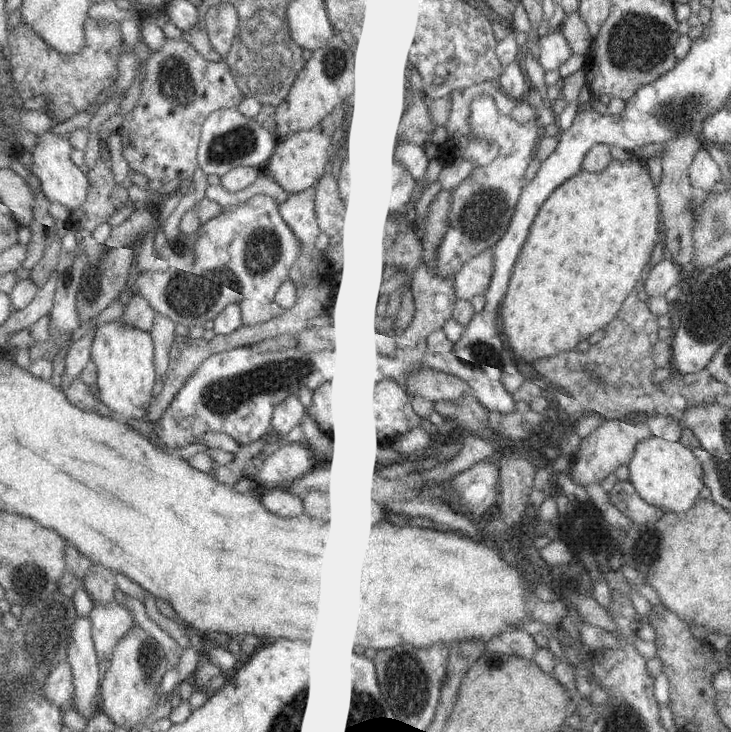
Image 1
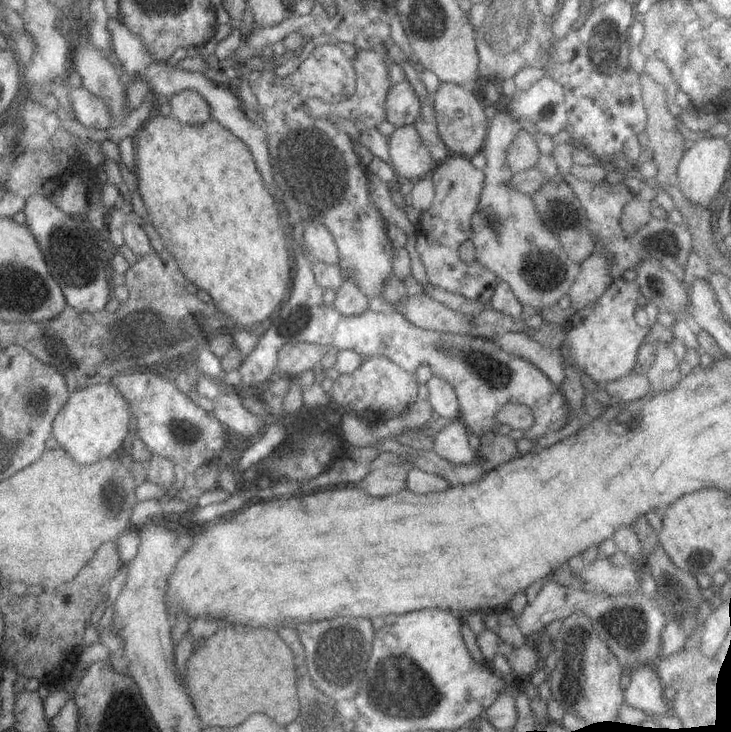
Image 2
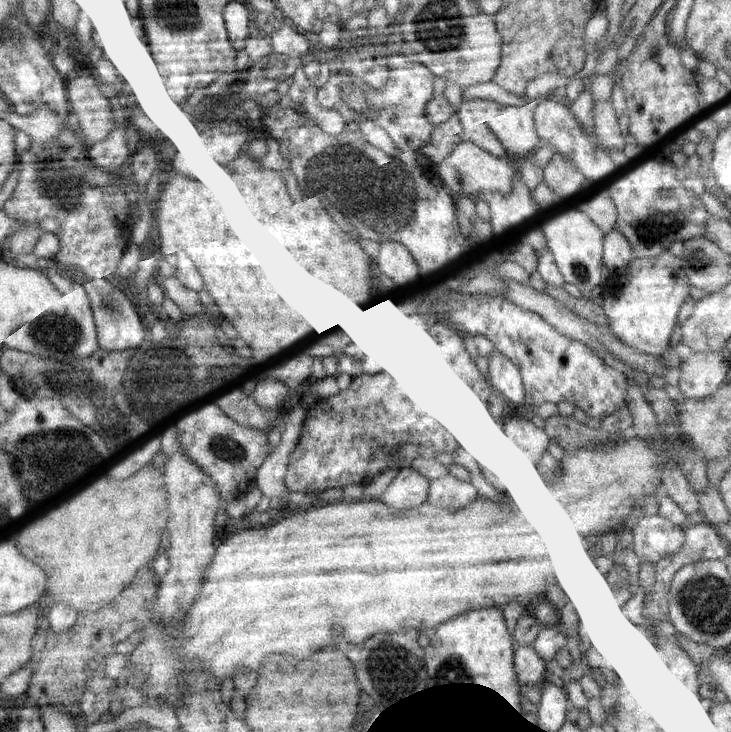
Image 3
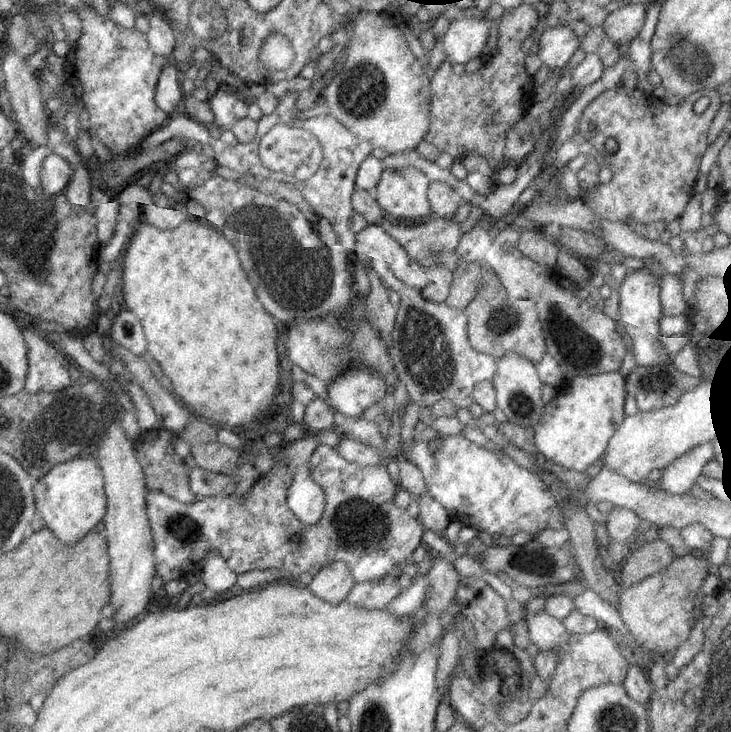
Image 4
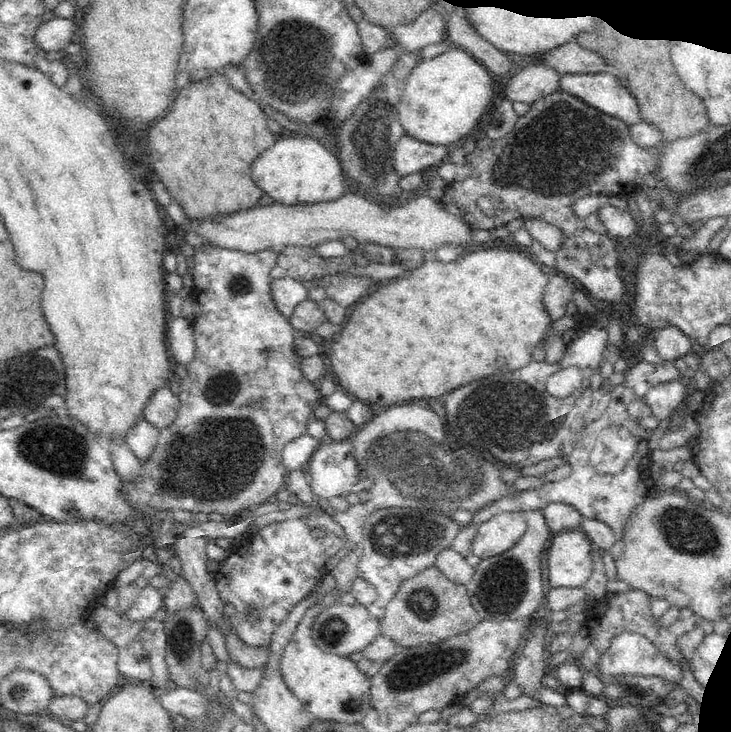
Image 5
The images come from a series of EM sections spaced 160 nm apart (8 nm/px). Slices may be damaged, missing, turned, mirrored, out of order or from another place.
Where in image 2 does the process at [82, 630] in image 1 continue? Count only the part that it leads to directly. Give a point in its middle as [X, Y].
[645, 692]

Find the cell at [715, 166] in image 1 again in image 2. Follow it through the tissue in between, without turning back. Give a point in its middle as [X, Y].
[91, 111]

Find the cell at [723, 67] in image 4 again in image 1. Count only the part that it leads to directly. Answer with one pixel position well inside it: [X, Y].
[55, 3]

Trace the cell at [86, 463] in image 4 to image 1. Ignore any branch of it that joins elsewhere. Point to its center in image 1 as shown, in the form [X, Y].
[664, 473]

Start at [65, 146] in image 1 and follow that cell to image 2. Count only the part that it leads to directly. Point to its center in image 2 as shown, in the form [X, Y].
[702, 170]

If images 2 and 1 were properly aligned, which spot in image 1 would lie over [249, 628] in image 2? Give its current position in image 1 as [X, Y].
[486, 666]

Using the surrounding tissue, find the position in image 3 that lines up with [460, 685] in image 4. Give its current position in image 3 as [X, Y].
[539, 598]

